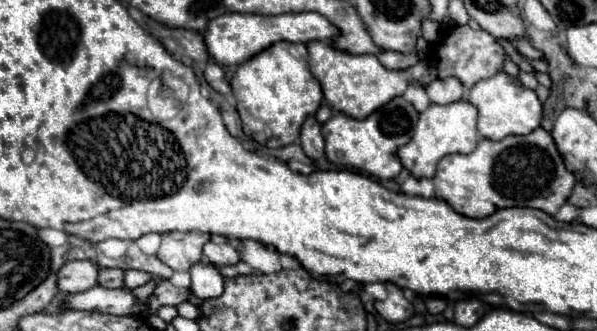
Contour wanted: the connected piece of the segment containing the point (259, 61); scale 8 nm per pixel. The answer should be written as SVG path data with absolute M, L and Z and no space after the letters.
M277 42L237 66L231 78L243 130L269 148L281 148L299 140L301 124L321 106L323 92L319 80L309 70L305 44Z

